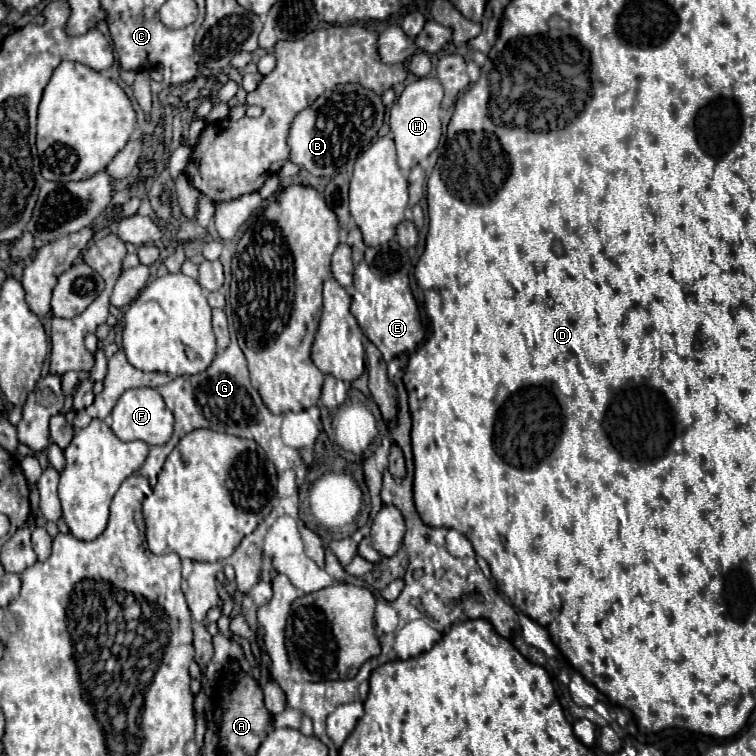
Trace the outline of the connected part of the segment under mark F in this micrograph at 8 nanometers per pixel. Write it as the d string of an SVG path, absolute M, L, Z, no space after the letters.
M132 388L126 390L114 410L112 410L112 430L114 434L128 442L128 440L144 440L150 446L162 446L170 440L172 436L172 426L174 426L174 416L164 404L164 398L154 390L154 388Z

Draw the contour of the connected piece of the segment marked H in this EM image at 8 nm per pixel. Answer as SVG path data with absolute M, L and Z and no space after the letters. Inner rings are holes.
M418 78L408 84L400 98L390 110L390 132L398 150L398 166L408 174L420 160L436 150L440 142L440 102L442 102L442 84L436 78Z

